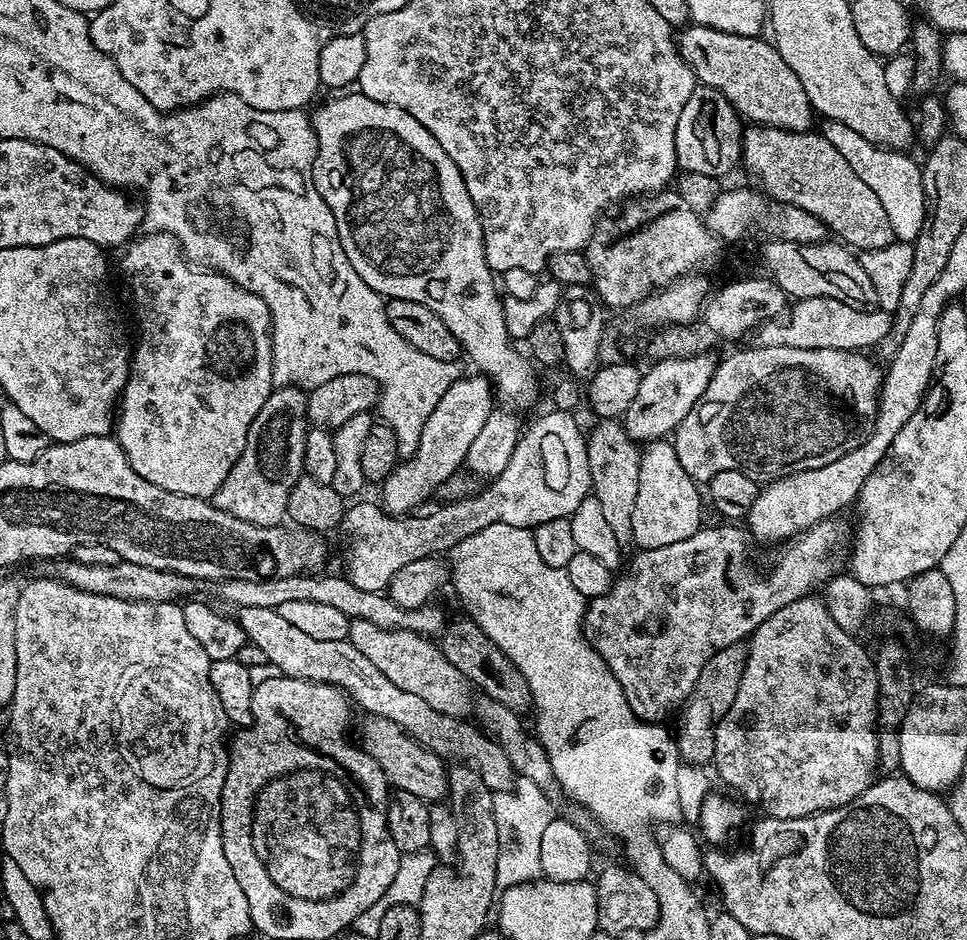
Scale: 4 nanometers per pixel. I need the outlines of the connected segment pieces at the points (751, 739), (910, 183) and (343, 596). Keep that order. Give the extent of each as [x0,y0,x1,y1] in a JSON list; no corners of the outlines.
[[711,594,879,819],[822,120,926,244],[219,574,446,638]]

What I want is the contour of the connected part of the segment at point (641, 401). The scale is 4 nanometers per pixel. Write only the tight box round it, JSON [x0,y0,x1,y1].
[622,352,717,442]

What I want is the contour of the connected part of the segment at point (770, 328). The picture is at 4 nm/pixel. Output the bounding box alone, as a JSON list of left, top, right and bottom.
[755,298,893,351]

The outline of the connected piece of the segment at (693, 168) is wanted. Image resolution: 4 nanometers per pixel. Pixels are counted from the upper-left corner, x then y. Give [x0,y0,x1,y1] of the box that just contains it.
[676,84,742,178]

